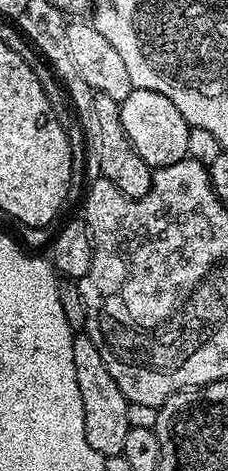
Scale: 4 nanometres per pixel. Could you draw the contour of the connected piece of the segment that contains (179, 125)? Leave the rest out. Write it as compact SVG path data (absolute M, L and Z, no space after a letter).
M136 87L120 103L119 112L121 125L125 125L129 141L133 141L137 153L145 157L145 161L153 169L188 158L191 128L187 126L185 117L181 117L181 109L177 109L177 105L173 105L173 101L165 97L165 93L153 93L153 89Z

